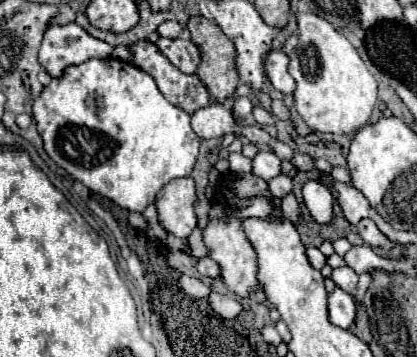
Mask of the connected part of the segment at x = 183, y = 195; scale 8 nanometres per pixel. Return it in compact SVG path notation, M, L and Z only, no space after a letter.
M190 177L174 179L156 195L158 223L176 237L188 237L196 229L196 215L192 201L196 199L196 187Z

